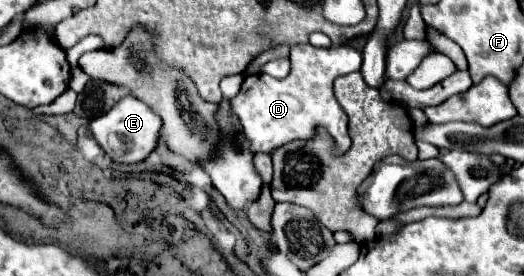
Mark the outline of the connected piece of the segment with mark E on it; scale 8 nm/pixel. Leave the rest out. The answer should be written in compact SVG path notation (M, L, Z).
M128 94L128 96L120 98L106 114L92 120L90 132L94 134L98 144L104 148L104 152L114 162L134 164L134 162L142 162L156 148L158 136L160 136L160 126L162 126L160 116L156 116L156 112L148 104L144 104L142 100Z

